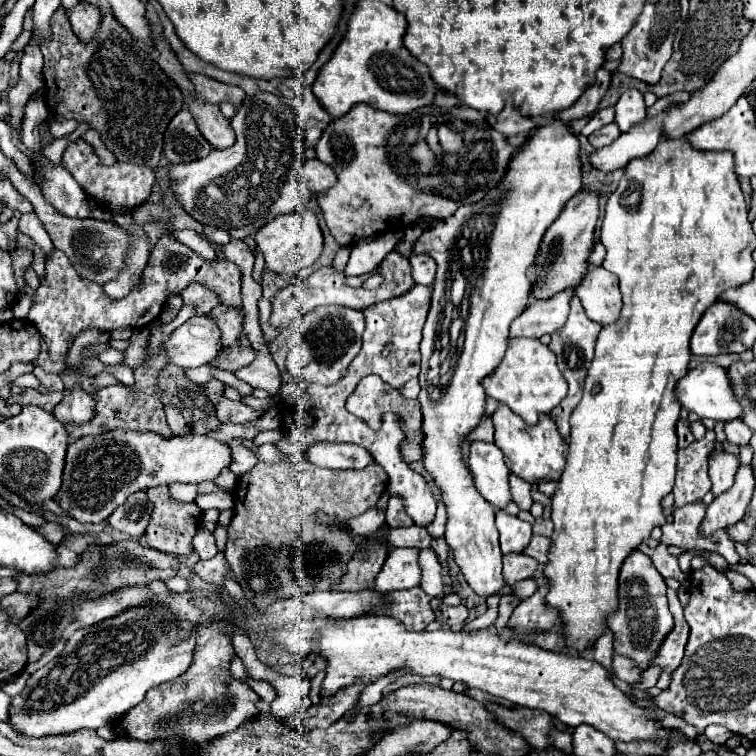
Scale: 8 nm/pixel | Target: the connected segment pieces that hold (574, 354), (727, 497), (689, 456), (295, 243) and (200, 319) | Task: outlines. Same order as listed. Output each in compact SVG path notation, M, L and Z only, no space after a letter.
M574 296L574 298L570 300L570 316L568 316L564 328L558 330L558 332L554 332L554 334L552 334L552 342L550 342L550 350L552 350L552 352L556 354L556 358L558 358L558 368L562 370L562 374L564 374L568 386L570 386L568 396L566 396L566 398L562 400L562 404L560 404L558 408L554 408L552 414L550 414L550 418L556 422L556 426L558 426L558 430L560 430L560 434L562 434L564 438L570 436L570 424L568 424L568 420L570 420L572 410L576 408L576 404L578 404L580 398L582 398L582 386L584 386L584 378L586 378L588 366L590 366L590 362L592 362L592 358L594 358L594 344L596 344L598 332L600 332L600 324L592 322L592 320L586 316L586 312L584 312L580 300Z
M740 466L736 472L736 478L734 478L734 486L728 492L716 496L714 502L708 506L706 518L702 522L704 534L712 534L714 530L732 526L738 520L742 520L746 506L750 504L752 492L754 492L752 468Z
M708 430L702 440L678 450L678 474L672 492L676 498L674 508L682 508L684 504L704 498L710 492L712 482L708 478L708 458L714 450L714 440L714 430Z
M298 208L290 214L280 214L272 218L264 228L256 234L256 250L264 254L266 268L276 274L298 274L302 268L312 266L322 254L324 238L316 218L316 212L310 208Z
M192 316L160 346L166 352L166 364L178 368L198 368L214 360L220 352L220 330L214 320L204 316Z

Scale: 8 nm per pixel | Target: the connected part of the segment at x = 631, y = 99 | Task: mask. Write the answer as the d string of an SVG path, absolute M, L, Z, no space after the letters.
M636 88L626 90L616 104L616 124L620 132L628 132L634 124L638 124L644 118L646 118L646 106L642 92Z

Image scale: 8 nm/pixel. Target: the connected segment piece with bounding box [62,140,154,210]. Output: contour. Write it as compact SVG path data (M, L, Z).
M84 140L72 142L62 158L62 166L74 176L74 180L82 186L82 190L98 200L100 204L106 204L110 210L134 210L146 198L150 196L150 188L154 184L154 172L148 166L136 166L136 164L114 164L114 166L102 166L98 156L94 154L92 146L88 146Z

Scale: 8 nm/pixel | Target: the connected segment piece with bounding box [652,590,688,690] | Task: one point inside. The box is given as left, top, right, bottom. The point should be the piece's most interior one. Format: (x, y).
(671, 652)

